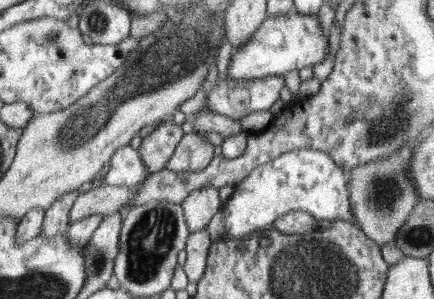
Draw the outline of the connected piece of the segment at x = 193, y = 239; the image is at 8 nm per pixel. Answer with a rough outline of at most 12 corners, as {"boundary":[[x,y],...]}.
{"boundary":[[209,229],[188,234],[189,282],[203,277],[212,246]]}

